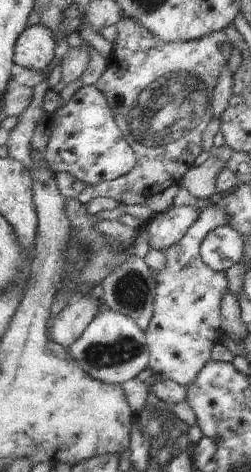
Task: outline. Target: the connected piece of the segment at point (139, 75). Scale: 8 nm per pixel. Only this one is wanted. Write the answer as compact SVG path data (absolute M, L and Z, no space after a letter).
M123 17L115 28L119 36L116 43L112 44L114 57L110 59L106 73L94 85L104 94L120 131L138 156L139 164L127 176L100 185L85 184L72 174L64 172L56 174L60 193L66 199L79 201L86 206L94 198L99 197L112 198L121 202L122 196L128 192L148 198L180 184L196 164L198 156L202 154L202 136L213 117L212 100L214 100L216 80L220 76L220 70L227 65L233 48L222 31L219 34L198 38L196 41L167 44L156 40L154 35L141 26L134 17Z

